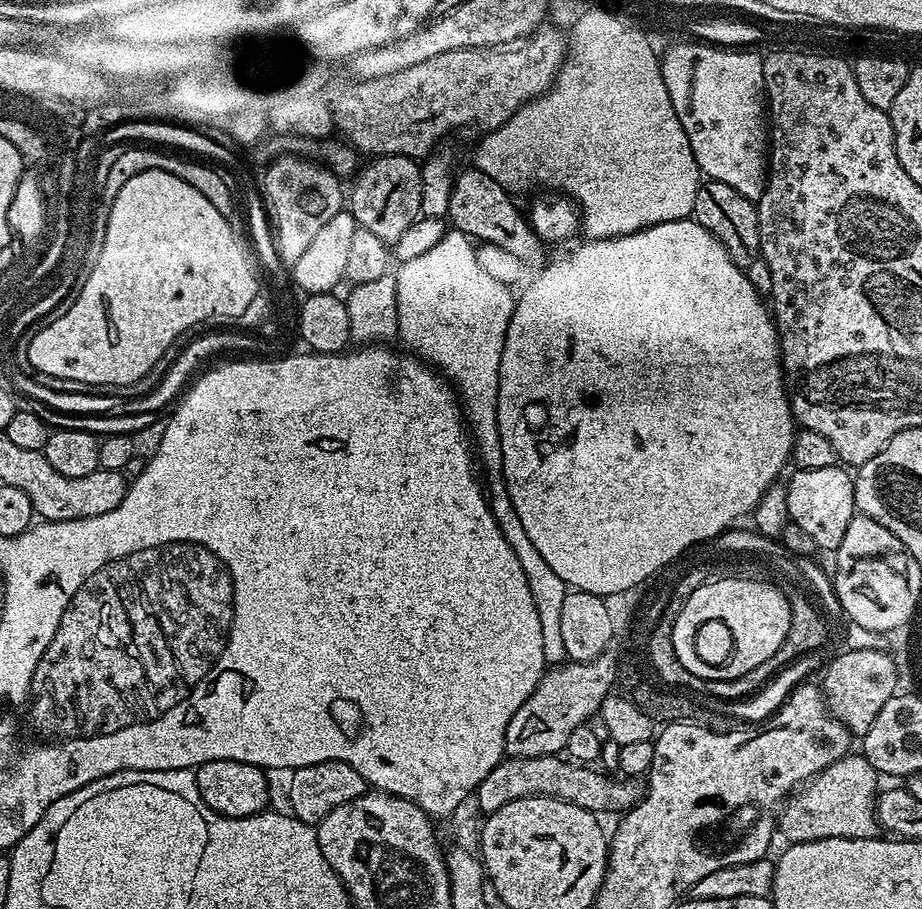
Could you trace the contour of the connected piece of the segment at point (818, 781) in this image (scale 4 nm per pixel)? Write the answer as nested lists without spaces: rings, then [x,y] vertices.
[[[849,754],[844,756],[838,762],[834,762],[830,766],[826,766],[826,770],[822,770],[821,772],[817,772],[815,776],[812,777],[811,780],[807,781],[781,807],[778,813],[778,832],[779,835],[782,837],[785,836],[785,841],[794,843],[794,844],[801,844],[802,842],[814,842],[815,840],[821,840],[822,838],[862,838],[863,840],[875,840],[877,837],[881,835],[882,829],[880,827],[879,822],[876,821],[876,798],[878,795],[878,787],[876,788],[876,780],[878,780],[878,773],[874,770],[874,766],[870,766],[870,762],[863,756],[863,754]]]

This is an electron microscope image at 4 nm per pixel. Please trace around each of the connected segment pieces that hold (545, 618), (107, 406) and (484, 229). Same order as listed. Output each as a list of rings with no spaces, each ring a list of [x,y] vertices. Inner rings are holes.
[[[502,470],[496,472],[496,484],[487,485],[486,495],[491,506],[491,513],[503,537],[509,543],[510,548],[521,563],[525,573],[526,582],[529,583],[530,594],[533,595],[534,606],[537,607],[538,618],[541,621],[542,652],[545,665],[559,666],[567,661],[566,646],[563,645],[562,637],[562,609],[565,594],[568,591],[565,581],[554,573],[547,565],[545,558],[534,547],[534,542],[527,537],[522,522],[519,521],[518,512],[510,501],[509,490],[505,484],[505,474]]]
[[[208,332],[205,336],[200,336],[197,340],[192,340],[185,346],[180,361],[145,396],[132,396],[129,400],[124,396],[91,396],[91,391],[88,390],[82,394],[58,394],[48,392],[48,388],[36,388],[34,386],[30,390],[34,393],[36,404],[44,404],[47,408],[53,408],[59,412],[75,412],[82,416],[125,416],[126,414],[138,414],[139,412],[159,413],[160,408],[166,407],[168,403],[171,405],[185,391],[186,385],[197,375],[196,368],[201,367],[200,369],[203,369],[209,362],[220,358],[215,358],[215,356],[220,356],[223,352],[248,354],[251,353],[248,352],[251,348],[251,342],[244,336],[235,336],[232,332]]]
[[[468,166],[465,172],[455,173],[450,190],[450,206],[448,207],[447,223],[452,224],[457,233],[467,236],[473,241],[485,240],[496,248],[501,248],[508,256],[513,256],[520,264],[545,263],[545,241],[538,238],[532,229],[527,215],[515,204],[513,193],[503,188],[490,174],[482,174],[475,166]],[[452,223],[452,224],[451,224]]]

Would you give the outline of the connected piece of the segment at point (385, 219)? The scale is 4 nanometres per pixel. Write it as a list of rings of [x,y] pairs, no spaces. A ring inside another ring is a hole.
[[[377,156],[367,162],[369,164],[365,168],[363,165],[355,173],[351,181],[352,192],[350,188],[346,204],[359,227],[370,230],[370,234],[382,238],[384,244],[391,246],[396,244],[405,230],[421,217],[421,165],[410,156]]]

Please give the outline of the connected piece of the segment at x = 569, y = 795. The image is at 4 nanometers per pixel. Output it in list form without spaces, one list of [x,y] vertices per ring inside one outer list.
[[[508,756],[500,761],[486,778],[476,788],[474,801],[484,814],[502,810],[506,802],[514,802],[518,798],[531,796],[549,796],[570,802],[574,806],[582,806],[582,810],[603,814],[616,812],[623,814],[640,801],[642,788],[635,779],[619,778],[616,780],[603,770],[597,770],[583,763],[569,762],[567,759],[555,756],[539,756],[538,758],[518,758]]]

